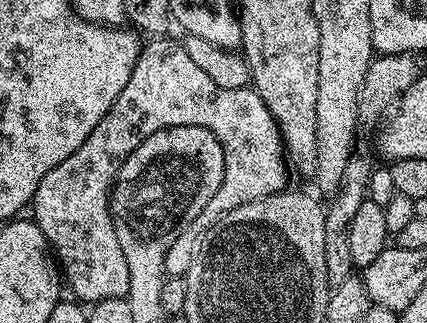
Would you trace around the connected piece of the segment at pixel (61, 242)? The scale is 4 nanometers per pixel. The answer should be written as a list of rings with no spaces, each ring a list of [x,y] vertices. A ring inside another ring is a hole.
[[[155,38],[142,45],[137,62],[133,66],[133,74],[129,82],[125,82],[125,90],[117,94],[117,102],[93,126],[93,134],[61,162],[61,166],[53,166],[35,191],[33,201],[33,220],[39,224],[48,240],[54,255],[57,257],[58,267],[65,277],[66,287],[71,287],[70,295],[79,302],[94,302],[105,298],[126,297],[129,290],[129,266],[125,266],[125,254],[121,254],[121,246],[117,246],[117,234],[113,230],[111,221],[111,188],[115,184],[115,175],[119,173],[119,167],[126,162],[129,154],[145,142],[153,134],[157,134],[163,128],[173,126],[201,126],[209,130],[221,142],[221,150],[225,158],[225,174],[221,178],[221,186],[217,186],[217,194],[209,198],[209,206],[185,226],[181,234],[177,234],[177,242],[169,248],[169,254],[165,258],[167,267],[166,275],[186,277],[189,266],[195,257],[195,248],[200,238],[209,230],[209,226],[217,226],[229,210],[237,210],[237,206],[259,200],[263,196],[271,196],[274,192],[284,191],[288,187],[287,172],[289,164],[285,159],[283,141],[279,139],[279,127],[275,125],[273,114],[269,106],[259,97],[254,87],[226,88],[217,86],[205,70],[200,70],[189,58],[186,47],[182,43],[174,44],[171,38]]]

